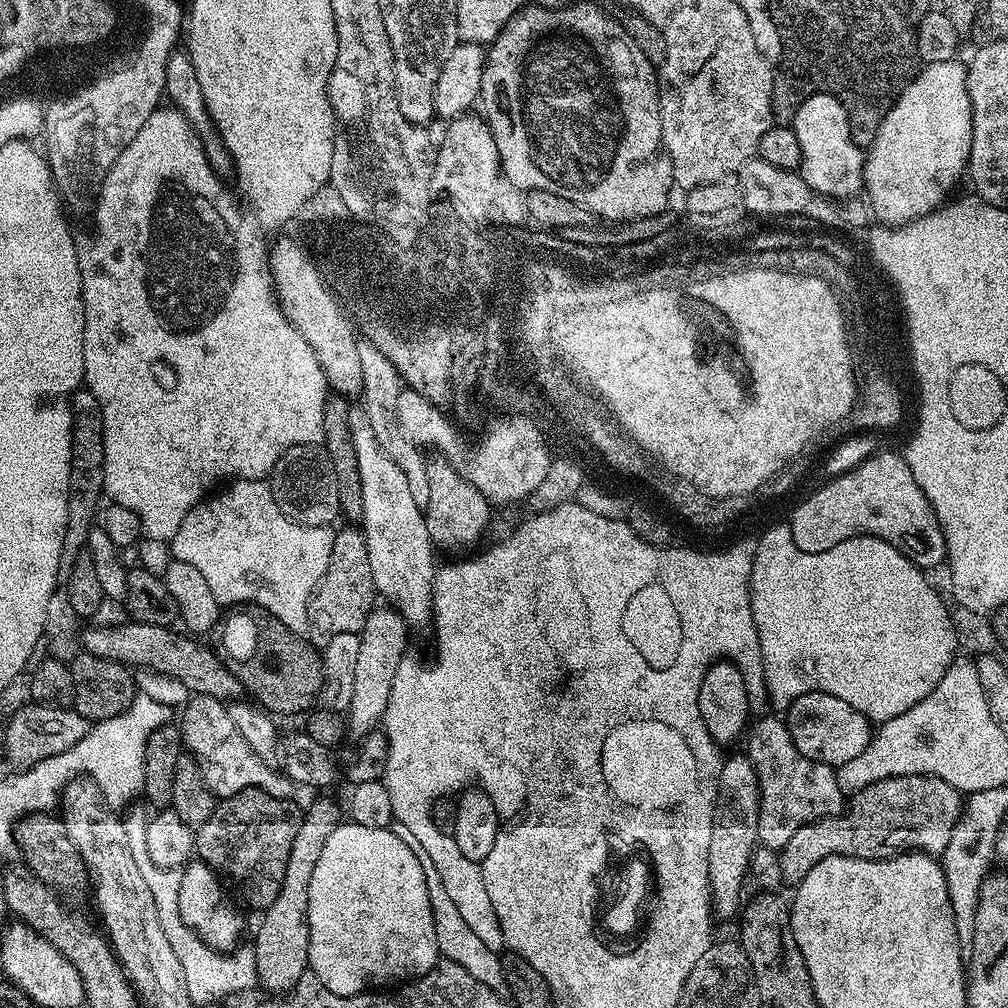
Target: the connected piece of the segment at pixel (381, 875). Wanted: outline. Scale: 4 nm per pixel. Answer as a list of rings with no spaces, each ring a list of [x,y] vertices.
[[[342,822],[333,830],[330,838],[326,838],[318,866],[314,866],[308,903],[308,966],[318,982],[330,990],[330,994],[357,996],[359,992],[377,986],[411,982],[417,976],[428,973],[441,959],[438,934],[434,934],[430,890],[426,886],[426,874],[422,870],[420,856],[399,831],[392,831],[391,827],[374,829],[353,822]]]

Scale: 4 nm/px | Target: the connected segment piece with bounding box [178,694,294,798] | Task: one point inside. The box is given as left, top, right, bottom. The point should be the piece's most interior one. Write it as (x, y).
(228, 765)

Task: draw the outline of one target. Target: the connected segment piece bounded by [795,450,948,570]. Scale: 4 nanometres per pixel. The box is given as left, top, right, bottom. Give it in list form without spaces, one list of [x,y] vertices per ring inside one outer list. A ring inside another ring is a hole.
[[[885,450],[862,461],[859,472],[852,476],[843,476],[838,482],[830,482],[821,494],[806,500],[803,508],[796,512],[795,533],[804,546],[817,551],[828,548],[829,542],[846,542],[855,536],[873,536],[894,546],[908,560],[913,560],[921,570],[936,568],[945,563],[948,551],[942,526],[938,522],[938,514],[934,514],[934,506],[926,498],[922,486],[914,482],[912,468],[907,465],[903,455],[896,450]]]

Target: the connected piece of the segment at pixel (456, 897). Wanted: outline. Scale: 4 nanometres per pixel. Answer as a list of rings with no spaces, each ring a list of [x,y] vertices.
[[[427,816],[418,824],[418,834],[412,837],[415,845],[421,850],[423,855],[430,858],[434,865],[434,870],[442,880],[442,886],[446,889],[446,894],[453,899],[454,906],[458,909],[458,914],[468,923],[470,930],[474,931],[479,939],[490,950],[501,953],[505,949],[504,935],[502,934],[501,923],[491,905],[490,894],[486,891],[486,884],[483,881],[481,863],[471,859],[459,849],[455,837],[451,834],[441,832],[435,825],[434,820]]]

